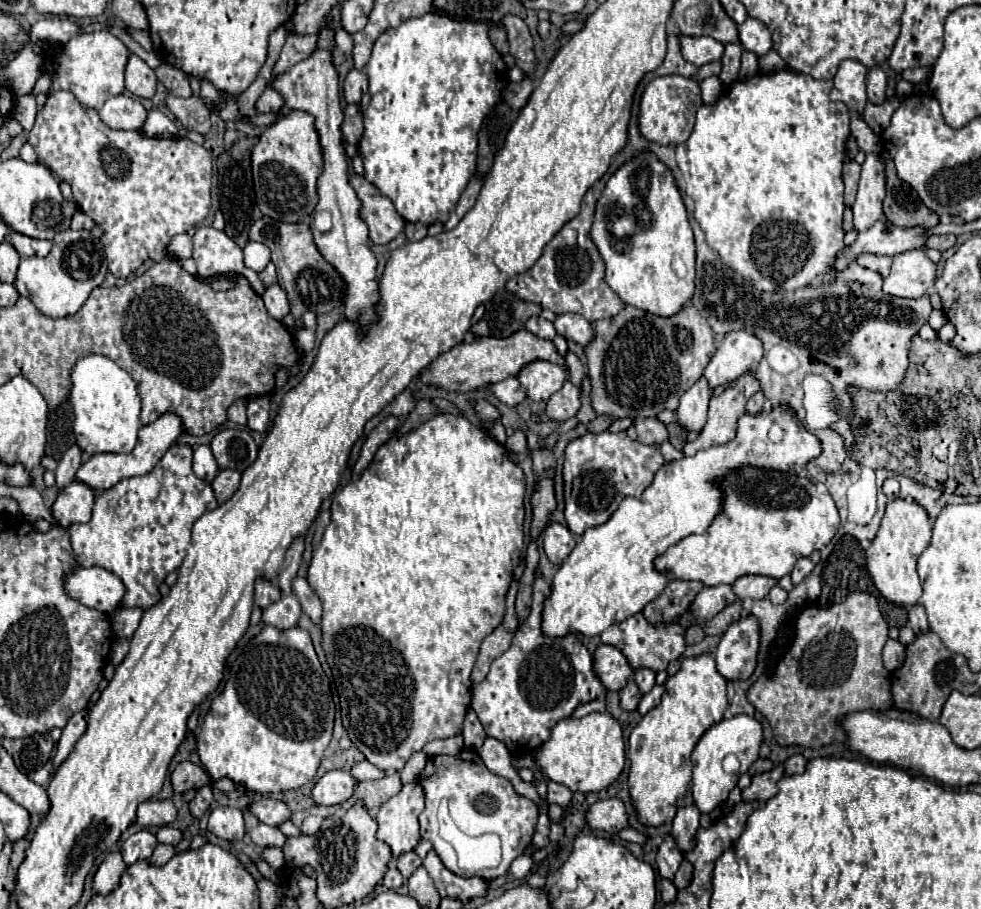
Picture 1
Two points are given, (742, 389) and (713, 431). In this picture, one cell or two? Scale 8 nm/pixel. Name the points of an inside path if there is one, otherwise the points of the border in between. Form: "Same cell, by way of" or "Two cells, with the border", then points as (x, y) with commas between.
Same cell, by way of (726, 401)

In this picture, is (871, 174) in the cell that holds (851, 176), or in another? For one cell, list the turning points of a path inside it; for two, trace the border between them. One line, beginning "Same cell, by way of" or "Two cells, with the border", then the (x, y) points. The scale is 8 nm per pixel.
Two cells, with the border (851, 208), (851, 206), (855, 203), (856, 193), (858, 190), (859, 180), (861, 177), (861, 164)

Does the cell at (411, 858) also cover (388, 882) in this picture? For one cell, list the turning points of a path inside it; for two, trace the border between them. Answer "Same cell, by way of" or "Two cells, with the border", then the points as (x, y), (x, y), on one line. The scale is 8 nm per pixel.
Two cells, with the border (396, 859), (398, 871), (400, 871), (402, 877), (404, 877), (406, 881)

